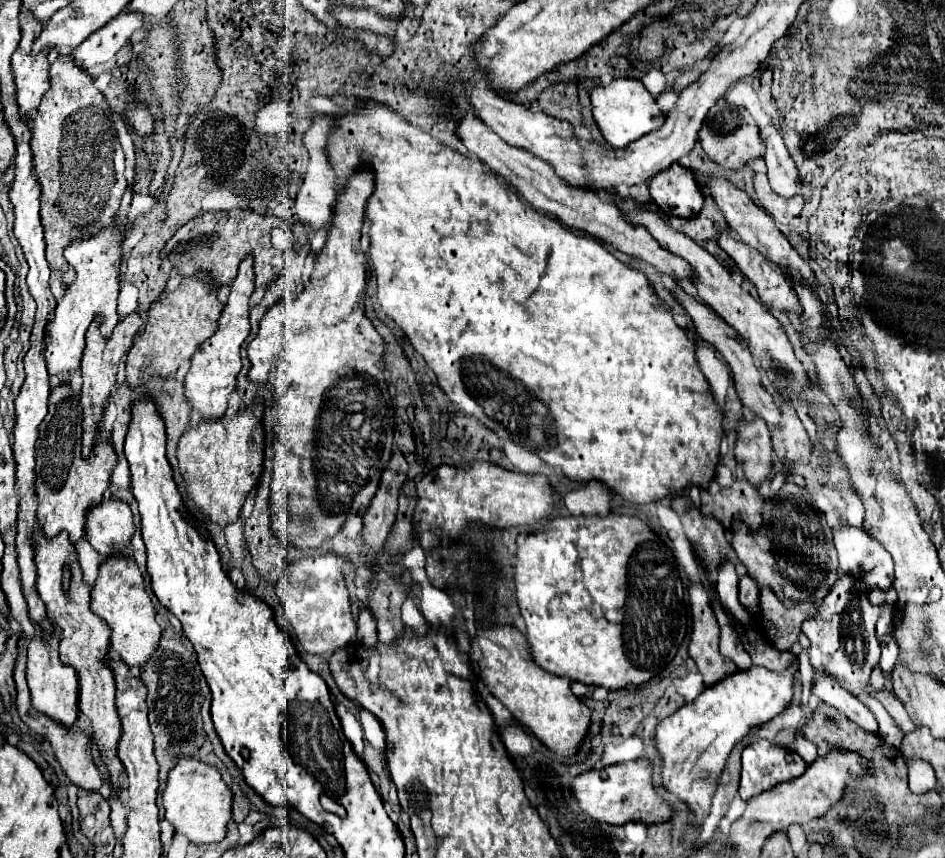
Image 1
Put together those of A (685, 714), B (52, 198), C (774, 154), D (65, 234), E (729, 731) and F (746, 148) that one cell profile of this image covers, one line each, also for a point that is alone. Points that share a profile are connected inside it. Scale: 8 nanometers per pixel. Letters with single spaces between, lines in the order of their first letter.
A E
B D
C
F

